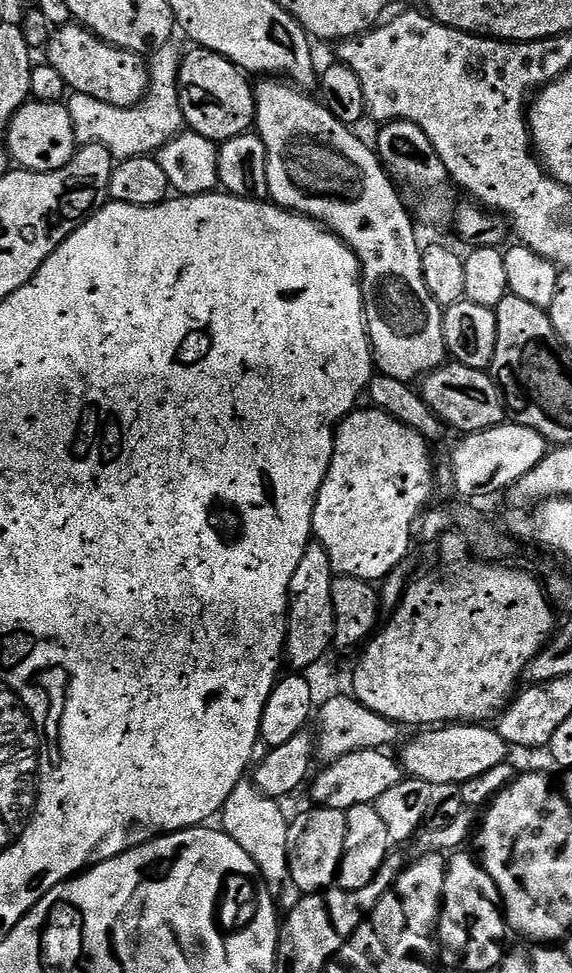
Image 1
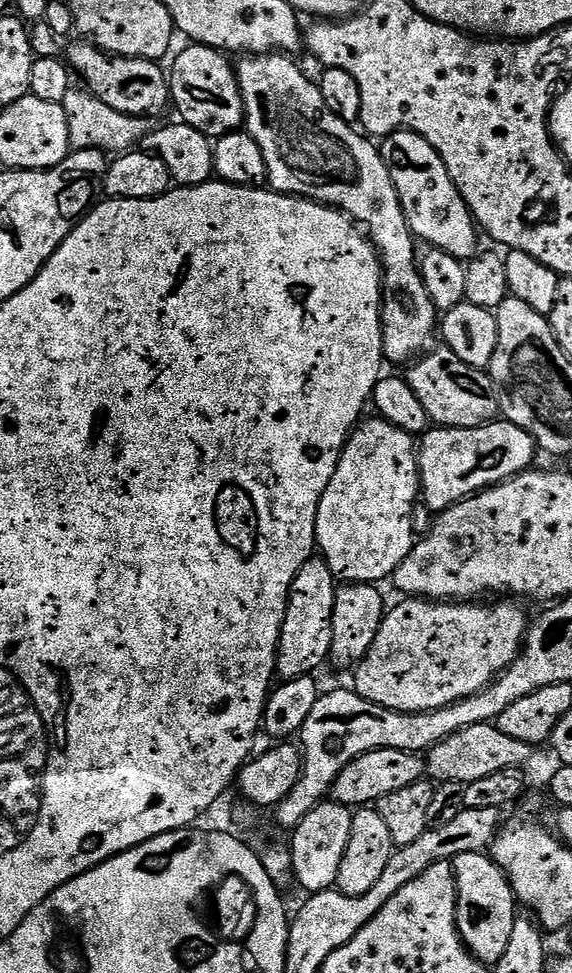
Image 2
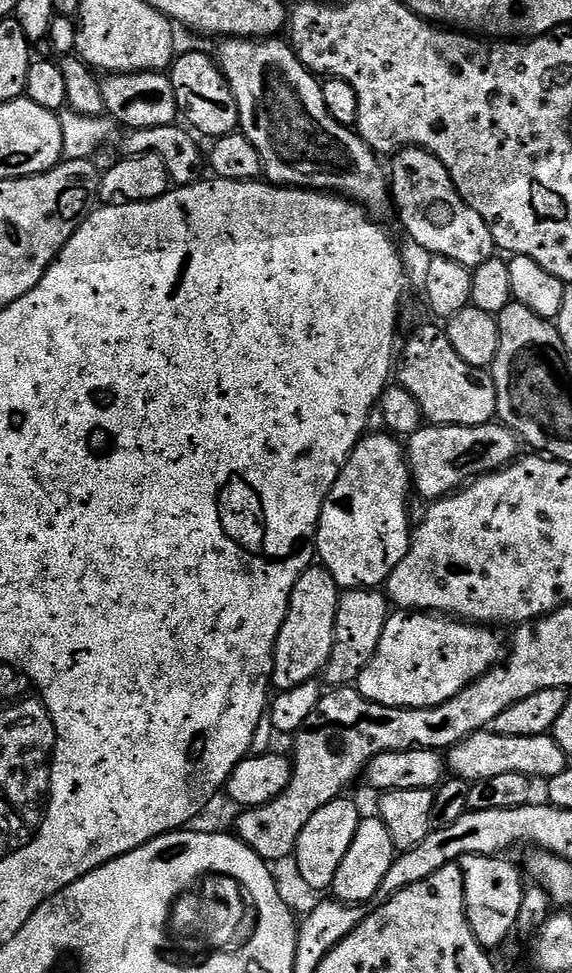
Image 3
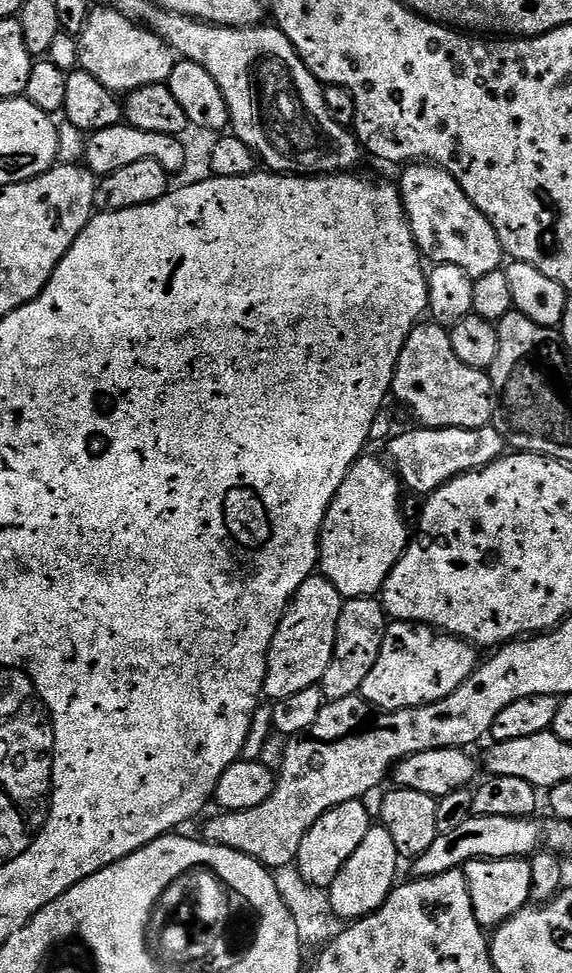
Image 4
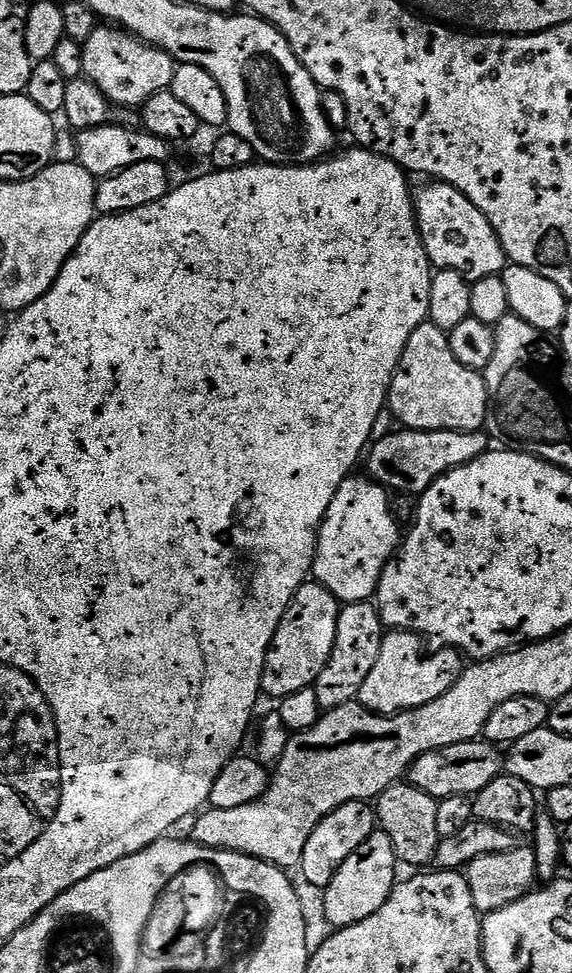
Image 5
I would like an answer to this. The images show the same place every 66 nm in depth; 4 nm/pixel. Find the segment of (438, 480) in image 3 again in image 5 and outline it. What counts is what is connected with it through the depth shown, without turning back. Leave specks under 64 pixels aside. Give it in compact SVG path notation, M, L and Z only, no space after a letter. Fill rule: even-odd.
M393 430L382 442L372 444L366 456L367 475L385 489L409 492L419 497L439 476L478 458L489 451L490 440L483 431L478 432L414 432ZM485 436L485 437L484 437ZM372 452L372 453L371 453ZM393 488L393 489L392 489Z

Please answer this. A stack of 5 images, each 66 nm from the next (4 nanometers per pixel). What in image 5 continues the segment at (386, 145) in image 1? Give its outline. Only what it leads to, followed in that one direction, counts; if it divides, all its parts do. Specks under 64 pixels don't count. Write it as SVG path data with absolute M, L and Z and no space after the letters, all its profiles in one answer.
M428 182L421 192L417 191L414 196L416 205L416 225L420 227L420 237L424 243L424 249L433 269L454 270L466 277L469 282L475 282L482 278L500 276L506 267L504 247L496 237L496 232L472 203L465 198L454 186L443 182Z

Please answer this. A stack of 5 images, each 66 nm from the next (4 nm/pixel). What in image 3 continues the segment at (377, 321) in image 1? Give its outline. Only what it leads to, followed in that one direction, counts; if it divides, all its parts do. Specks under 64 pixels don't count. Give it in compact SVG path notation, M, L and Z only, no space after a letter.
M224 38L219 41L220 49L214 52L215 59L218 61L220 71L224 73L228 79L230 90L234 94L234 98L238 102L238 114L240 115L239 131L243 132L246 138L250 138L250 142L254 142L254 146L258 150L258 154L264 163L263 175L267 177L273 184L279 184L285 188L310 188L313 190L323 190L333 194L339 194L349 200L355 200L357 204L368 209L369 213L377 214L384 207L389 207L390 204L390 180L380 169L377 153L373 152L368 147L360 135L352 128L342 126L338 122L334 122L334 118L330 118L330 110L326 110L326 102L322 102L322 90L320 89L321 81L317 79L313 73L309 72L304 64L292 51L287 43L283 44L283 39L280 38Z

